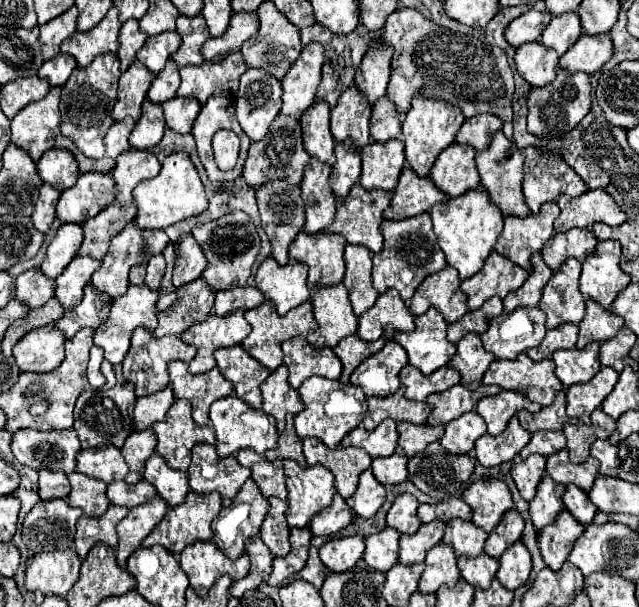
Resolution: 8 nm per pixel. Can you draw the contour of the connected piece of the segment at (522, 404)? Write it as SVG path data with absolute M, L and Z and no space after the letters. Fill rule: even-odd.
M502 390L496 396L482 398L478 402L478 414L486 420L488 424L488 434L500 434L508 420L518 414L520 410L530 410L530 412L540 412L540 406L532 400L528 400L522 392L518 390Z

